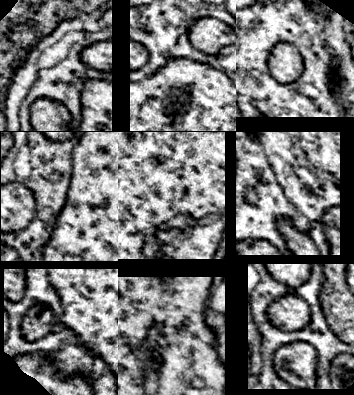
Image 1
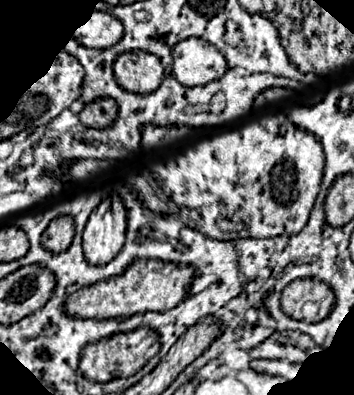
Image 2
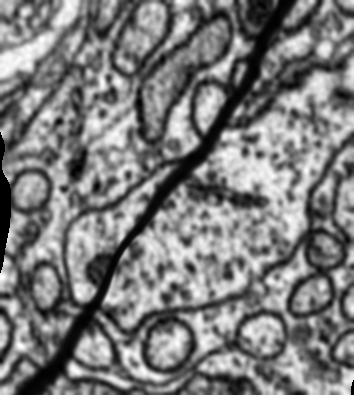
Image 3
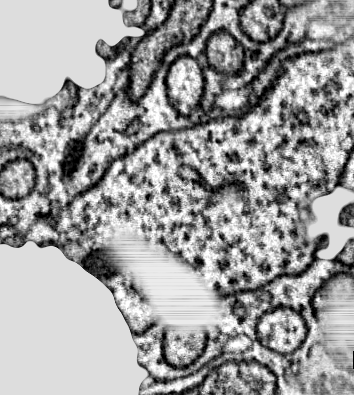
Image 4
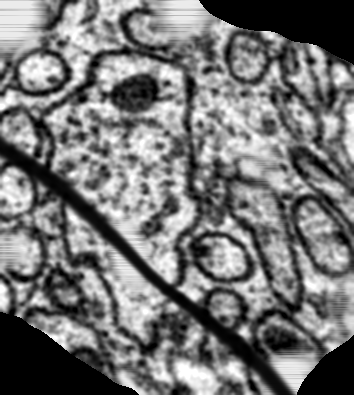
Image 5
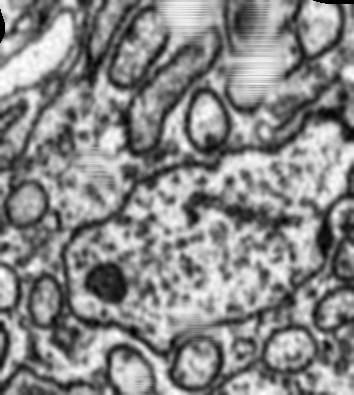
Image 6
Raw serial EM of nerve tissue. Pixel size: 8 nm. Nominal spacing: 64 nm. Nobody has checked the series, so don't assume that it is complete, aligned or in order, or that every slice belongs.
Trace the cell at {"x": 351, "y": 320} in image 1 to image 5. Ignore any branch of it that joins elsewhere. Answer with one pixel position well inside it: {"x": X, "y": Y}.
{"x": 254, "y": 205}

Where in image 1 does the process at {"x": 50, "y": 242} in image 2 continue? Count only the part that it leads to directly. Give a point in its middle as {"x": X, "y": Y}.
{"x": 289, "y": 312}

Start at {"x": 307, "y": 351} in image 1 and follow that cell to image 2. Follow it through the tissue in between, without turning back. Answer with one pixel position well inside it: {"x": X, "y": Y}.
{"x": 8, "y": 243}

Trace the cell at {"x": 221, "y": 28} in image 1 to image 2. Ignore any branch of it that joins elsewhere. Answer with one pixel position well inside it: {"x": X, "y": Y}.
{"x": 344, "y": 197}

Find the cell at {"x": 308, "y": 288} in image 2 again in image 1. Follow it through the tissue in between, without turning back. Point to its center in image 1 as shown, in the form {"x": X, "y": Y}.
{"x": 284, "y": 65}

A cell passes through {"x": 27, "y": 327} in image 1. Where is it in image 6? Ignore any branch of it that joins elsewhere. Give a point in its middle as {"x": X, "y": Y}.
{"x": 349, "y": 264}

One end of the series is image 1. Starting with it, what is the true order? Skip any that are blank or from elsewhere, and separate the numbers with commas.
1, 4, 3, 6, 5, 2

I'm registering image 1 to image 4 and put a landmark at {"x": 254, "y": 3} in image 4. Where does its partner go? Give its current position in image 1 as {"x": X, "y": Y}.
{"x": 306, "y": 365}

